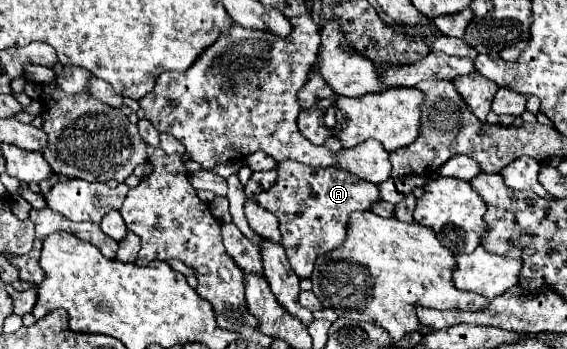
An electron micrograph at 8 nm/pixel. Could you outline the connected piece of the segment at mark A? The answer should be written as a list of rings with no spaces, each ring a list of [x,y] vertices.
[[[284,159],[278,163],[276,171],[276,183],[268,191],[256,193],[254,199],[260,203],[260,207],[278,217],[282,247],[290,267],[300,279],[308,279],[318,255],[334,251],[346,241],[350,215],[354,211],[370,211],[372,205],[380,201],[380,191],[378,185],[366,183],[348,171],[338,171],[338,167],[310,167]]]

